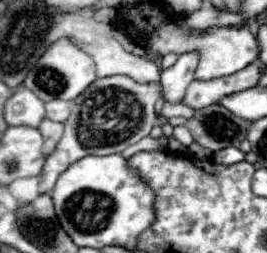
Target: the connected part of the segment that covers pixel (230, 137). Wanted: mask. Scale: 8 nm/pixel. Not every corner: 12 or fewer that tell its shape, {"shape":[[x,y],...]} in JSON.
{"shape":[[220,105],[186,127],[210,151],[240,147],[248,123]]}

